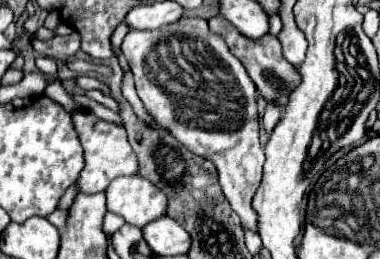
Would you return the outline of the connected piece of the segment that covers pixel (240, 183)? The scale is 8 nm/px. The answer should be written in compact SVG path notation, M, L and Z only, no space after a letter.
M180 19L178 23L154 29L154 31L130 31L122 41L122 55L128 59L134 73L136 91L152 119L174 133L178 141L192 153L210 159L220 175L222 191L230 207L238 213L242 227L258 233L258 213L254 213L252 199L262 179L264 151L258 141L258 113L256 113L256 85L248 77L244 65L230 53L222 37L210 33L204 19Z

